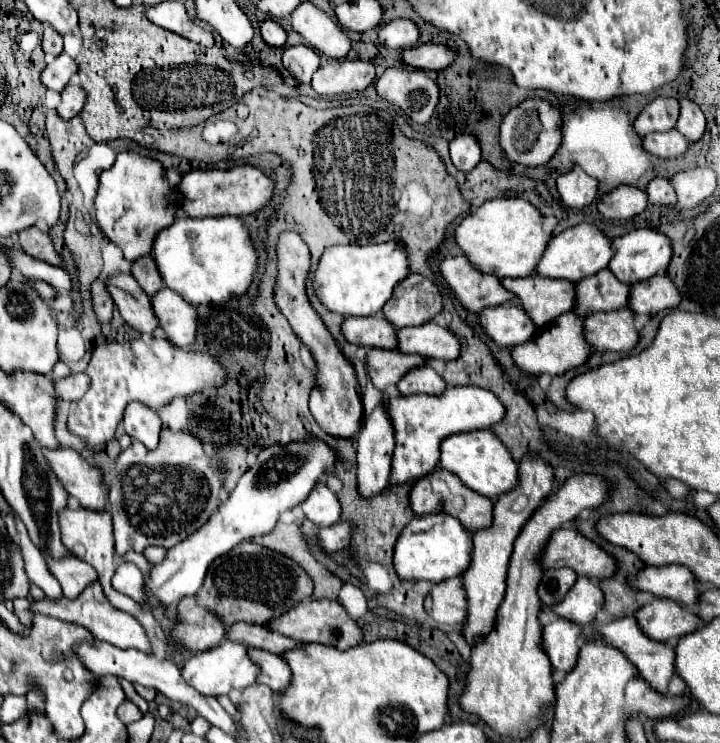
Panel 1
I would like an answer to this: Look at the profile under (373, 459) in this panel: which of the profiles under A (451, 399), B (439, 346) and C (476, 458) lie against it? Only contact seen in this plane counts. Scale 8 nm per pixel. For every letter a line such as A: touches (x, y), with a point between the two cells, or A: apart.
A: touches (394, 441)
B: apart
C: apart

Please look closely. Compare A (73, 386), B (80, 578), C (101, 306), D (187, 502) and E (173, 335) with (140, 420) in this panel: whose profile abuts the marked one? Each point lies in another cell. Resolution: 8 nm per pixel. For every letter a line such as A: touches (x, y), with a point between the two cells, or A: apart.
A: apart
B: apart
C: apart
D: touches (145, 446)
E: apart

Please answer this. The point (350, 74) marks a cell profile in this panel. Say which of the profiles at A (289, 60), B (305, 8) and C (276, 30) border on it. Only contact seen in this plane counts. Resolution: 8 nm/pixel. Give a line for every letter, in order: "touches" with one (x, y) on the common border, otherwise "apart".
A: touches (315, 72)
B: touches (335, 60)
C: apart

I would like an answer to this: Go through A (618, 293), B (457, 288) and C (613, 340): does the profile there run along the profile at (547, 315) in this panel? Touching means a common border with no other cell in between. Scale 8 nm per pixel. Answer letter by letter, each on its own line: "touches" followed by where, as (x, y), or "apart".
A: touches (572, 297)
B: touches (506, 290)
C: apart

